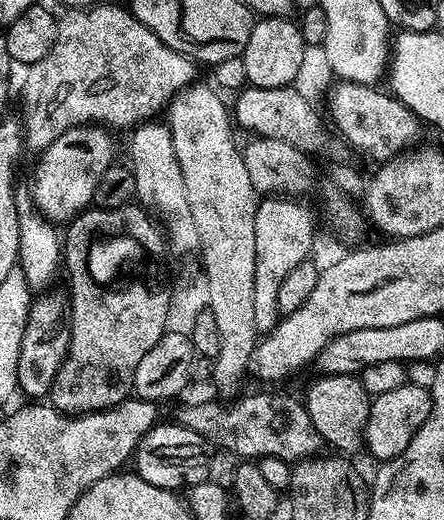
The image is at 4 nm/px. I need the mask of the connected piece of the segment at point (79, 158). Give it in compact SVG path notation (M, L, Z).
M84 125L74 127L57 141L42 148L39 159L40 167L35 171L35 187L33 186L35 206L51 221L70 221L81 211L92 206L97 189L97 181L101 181L101 173L116 162L115 139L112 132L103 125Z

